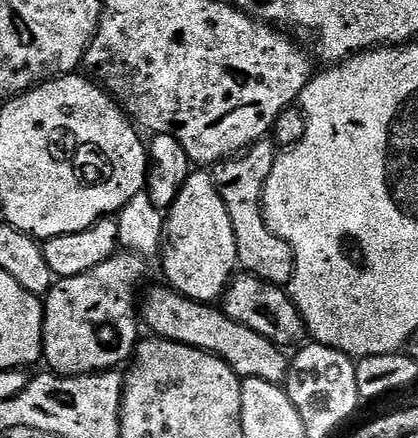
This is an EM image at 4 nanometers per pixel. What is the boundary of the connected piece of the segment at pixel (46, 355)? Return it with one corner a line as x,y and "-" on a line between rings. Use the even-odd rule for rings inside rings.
123,250
85,274
64,276
52,283
43,305
43,360
54,375
94,376
132,359
141,340
135,287
147,272
143,264
144,257

